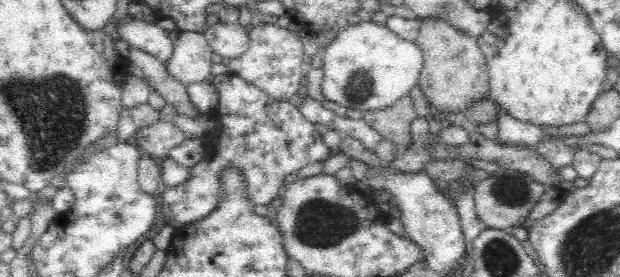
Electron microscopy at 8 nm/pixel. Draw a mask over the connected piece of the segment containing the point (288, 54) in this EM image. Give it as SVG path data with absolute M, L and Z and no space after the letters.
M274 24L256 25L250 33L248 52L242 57L230 60L227 71L234 76L244 79L267 92L272 98L279 101L294 101L296 92L302 90L302 69L308 63L297 31L290 28L281 28Z

